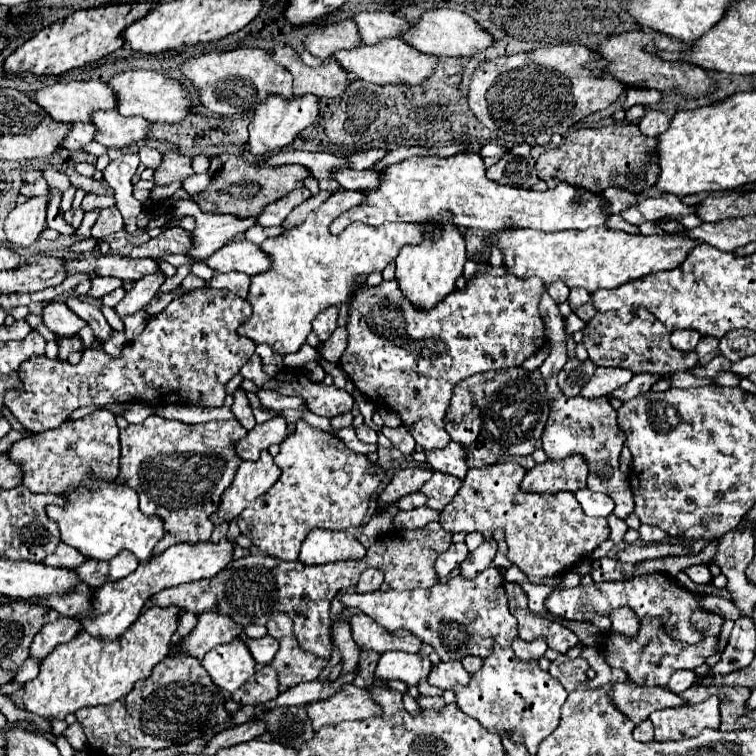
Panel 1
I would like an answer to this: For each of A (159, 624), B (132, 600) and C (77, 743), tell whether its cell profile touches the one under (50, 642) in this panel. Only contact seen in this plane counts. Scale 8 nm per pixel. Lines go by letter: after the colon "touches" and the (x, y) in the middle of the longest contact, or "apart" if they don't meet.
A: touches (61, 644)
B: touches (81, 623)
C: apart

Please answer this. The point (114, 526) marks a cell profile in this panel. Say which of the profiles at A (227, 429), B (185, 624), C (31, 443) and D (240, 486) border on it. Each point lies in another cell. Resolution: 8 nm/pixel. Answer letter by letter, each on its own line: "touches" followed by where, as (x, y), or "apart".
A: touches (143, 512)
B: apart
C: touches (85, 478)
D: apart

